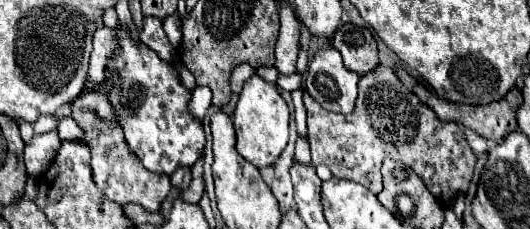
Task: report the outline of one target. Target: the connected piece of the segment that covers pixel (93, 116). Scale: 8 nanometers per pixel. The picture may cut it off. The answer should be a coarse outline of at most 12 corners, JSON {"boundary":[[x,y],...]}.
{"boundary":[[107,84],[75,98],[93,180],[151,212],[171,192],[127,148]]}

